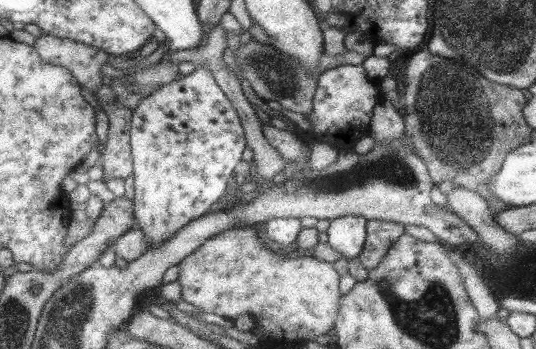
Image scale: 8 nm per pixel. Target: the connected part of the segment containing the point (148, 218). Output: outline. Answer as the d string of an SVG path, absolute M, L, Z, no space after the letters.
M199 66L192 74L162 86L140 103L134 115L132 146L136 165L136 217L153 248L167 244L222 201L250 145L242 117L221 88L216 73L209 66Z

